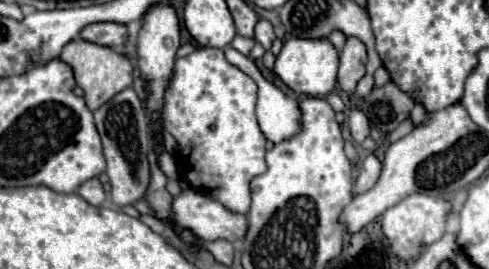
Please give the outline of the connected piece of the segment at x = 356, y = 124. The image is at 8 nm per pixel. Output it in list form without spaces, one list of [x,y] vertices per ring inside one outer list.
[[[352,108],[350,116],[348,116],[348,124],[350,124],[350,132],[354,136],[356,142],[362,142],[368,134],[370,134],[370,126],[368,126],[368,118],[362,110]]]

